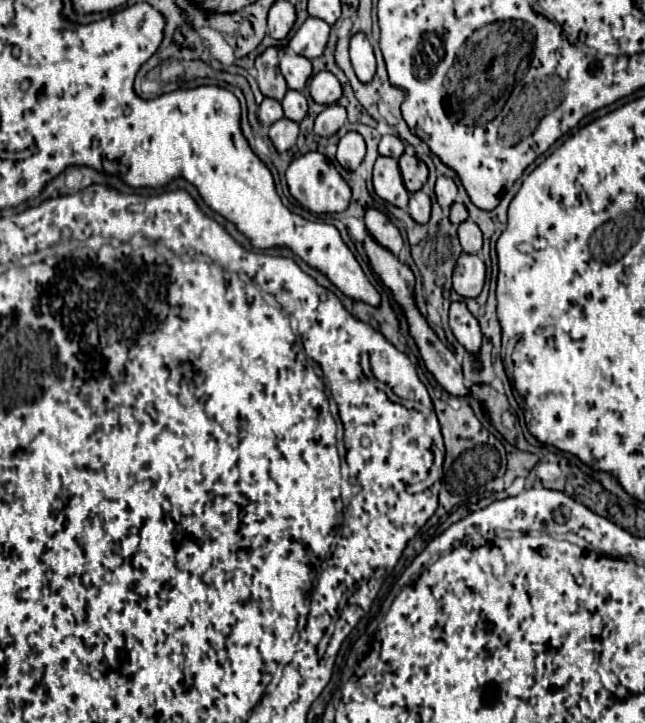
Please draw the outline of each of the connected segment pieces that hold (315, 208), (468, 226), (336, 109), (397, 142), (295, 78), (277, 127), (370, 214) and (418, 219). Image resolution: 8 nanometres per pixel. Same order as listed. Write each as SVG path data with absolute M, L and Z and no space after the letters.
M307 153L295 161L291 161L287 173L287 187L289 193L309 211L313 213L341 213L347 209L351 199L351 189L345 183L345 179L337 173L335 165L321 153Z
M467 219L465 223L459 225L459 241L461 241L463 253L475 255L475 253L481 249L481 245L483 245L481 229L479 229L471 219Z
M329 105L325 107L317 119L315 119L315 125L313 125L313 131L315 135L319 137L331 137L339 131L339 127L347 121L347 111L341 107L341 105Z
M389 133L385 137L381 137L379 141L379 155L385 155L385 157L393 157L393 159L399 159L403 155L403 143L397 135Z
M287 51L281 57L279 67L281 67L281 73L283 73L289 89L295 89L295 91L305 89L307 79L311 77L311 61L307 57L301 57L301 55L295 55L293 51Z
M285 117L279 119L277 123L273 123L269 129L269 139L273 141L277 153L281 153L281 155L287 153L295 145L297 135L299 135L299 125Z
M369 209L365 213L365 225L369 235L387 251L391 251L393 255L399 255L401 247L403 247L403 239L399 235L399 229L377 209Z
M423 191L411 193L409 195L409 215L411 215L411 219L415 223L423 225L423 223L427 223L429 213L431 213L431 199L429 199L429 195L423 193Z

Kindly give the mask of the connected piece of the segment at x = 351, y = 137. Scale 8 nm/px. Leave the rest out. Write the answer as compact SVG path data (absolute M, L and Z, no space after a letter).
M347 133L345 137L341 137L337 145L337 163L343 169L355 171L361 165L363 157L365 157L365 143L359 133Z

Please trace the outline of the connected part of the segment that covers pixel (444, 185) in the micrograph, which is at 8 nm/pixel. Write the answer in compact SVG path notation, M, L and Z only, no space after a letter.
M437 177L435 195L437 195L437 203L447 211L457 199L457 185L455 185L455 181L451 177Z

